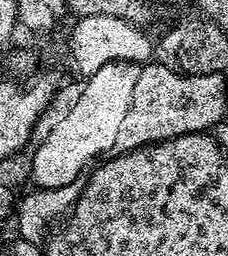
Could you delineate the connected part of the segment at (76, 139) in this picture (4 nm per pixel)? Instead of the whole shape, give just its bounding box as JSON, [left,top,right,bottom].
[30,60,139,188]

